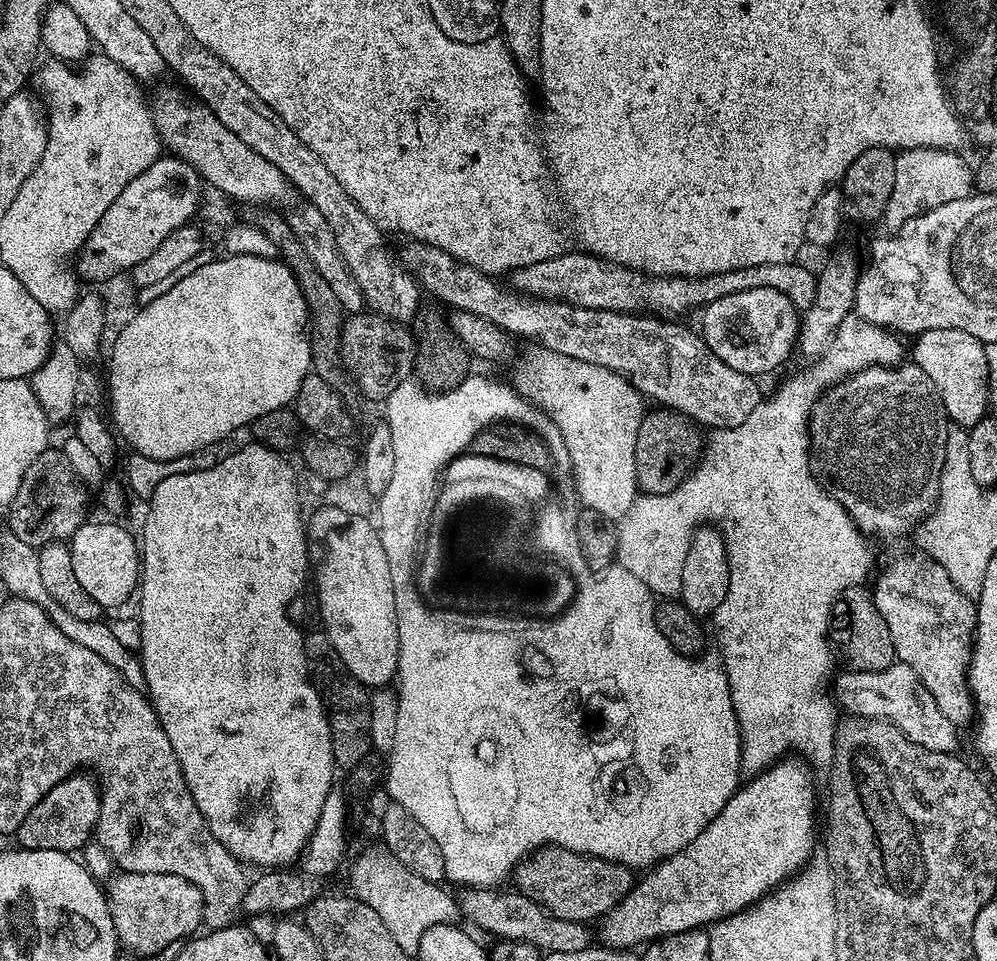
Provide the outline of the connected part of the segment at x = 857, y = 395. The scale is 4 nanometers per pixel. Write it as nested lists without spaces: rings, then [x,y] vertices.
[[[901,362],[895,366],[875,364],[873,368],[845,376],[812,405],[810,455],[819,479],[851,514],[861,532],[873,537],[904,536],[919,528],[935,509],[949,431],[944,399],[926,370],[914,362]]]

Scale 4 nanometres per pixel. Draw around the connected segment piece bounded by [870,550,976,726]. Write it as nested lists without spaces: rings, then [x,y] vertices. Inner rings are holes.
[[[919,550],[890,561],[870,591],[878,612],[886,618],[897,661],[918,674],[952,724],[971,725],[974,701],[968,689],[968,663],[976,630],[976,600],[958,590],[944,567]]]

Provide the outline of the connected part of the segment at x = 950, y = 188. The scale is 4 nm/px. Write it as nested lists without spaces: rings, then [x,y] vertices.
[[[905,148],[897,155],[894,194],[890,194],[882,217],[882,224],[888,227],[889,233],[899,232],[910,218],[921,216],[931,208],[973,195],[974,172],[960,155],[959,151],[946,148]]]

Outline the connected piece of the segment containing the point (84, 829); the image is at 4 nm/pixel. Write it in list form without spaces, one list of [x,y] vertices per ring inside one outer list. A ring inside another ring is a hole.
[[[73,774],[58,782],[58,786],[50,789],[37,802],[34,810],[22,818],[22,826],[18,826],[14,834],[15,843],[30,850],[79,853],[93,839],[100,820],[101,791],[99,783],[88,774]]]

